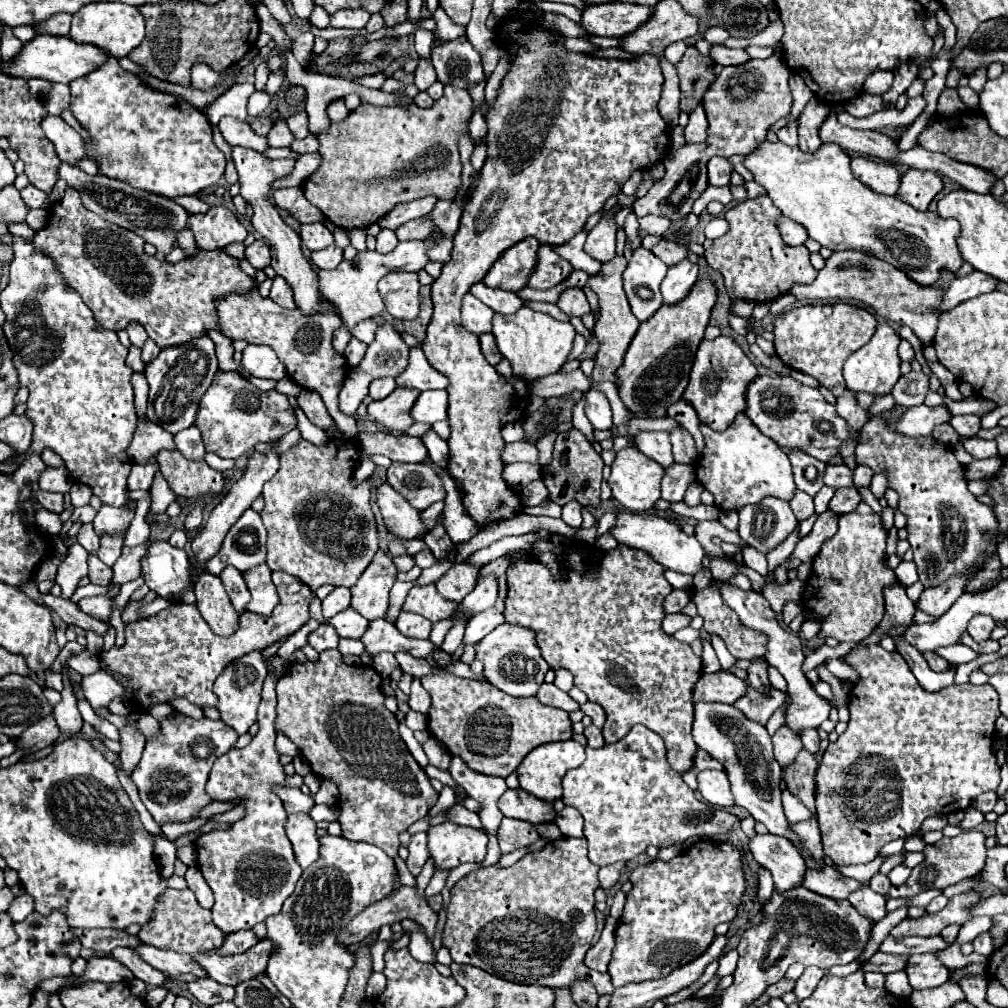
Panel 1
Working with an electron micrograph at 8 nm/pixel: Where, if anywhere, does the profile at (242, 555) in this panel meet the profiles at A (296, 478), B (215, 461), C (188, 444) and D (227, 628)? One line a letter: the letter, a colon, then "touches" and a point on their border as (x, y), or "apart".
A: touches (266, 536)
B: apart
C: apart
D: touches (211, 573)

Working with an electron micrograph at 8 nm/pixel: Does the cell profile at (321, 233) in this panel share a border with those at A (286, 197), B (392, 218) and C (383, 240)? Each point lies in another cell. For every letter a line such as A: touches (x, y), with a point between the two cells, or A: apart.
A: touches (313, 222)
B: apart
C: apart

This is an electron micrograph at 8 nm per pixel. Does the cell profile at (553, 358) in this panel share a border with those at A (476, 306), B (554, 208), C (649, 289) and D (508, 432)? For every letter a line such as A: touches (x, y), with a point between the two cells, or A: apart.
A: touches (492, 322)
B: touches (520, 378)
C: apart
D: apart

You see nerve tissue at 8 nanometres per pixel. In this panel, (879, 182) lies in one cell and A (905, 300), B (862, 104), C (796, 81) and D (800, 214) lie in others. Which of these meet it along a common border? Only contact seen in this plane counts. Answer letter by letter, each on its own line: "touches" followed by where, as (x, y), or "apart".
A: apart
B: apart
C: apart
D: touches (864, 183)

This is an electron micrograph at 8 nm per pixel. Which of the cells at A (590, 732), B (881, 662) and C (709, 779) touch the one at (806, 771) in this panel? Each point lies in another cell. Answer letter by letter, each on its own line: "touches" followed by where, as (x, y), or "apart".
A: apart
B: touches (814, 785)
C: apart

